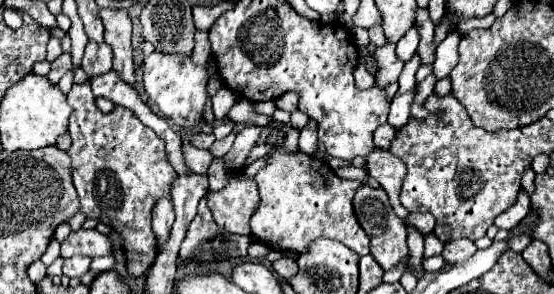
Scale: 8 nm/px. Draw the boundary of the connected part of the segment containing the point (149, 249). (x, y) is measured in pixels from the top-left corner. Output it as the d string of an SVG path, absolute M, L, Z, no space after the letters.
M90 81L73 84L67 95L73 106L69 120L69 134L73 138L71 148L71 174L79 194L81 210L87 218L97 218L123 234L127 250L127 264L131 276L147 274L157 256L155 234L151 230L151 212L157 198L171 196L173 180L177 172L167 160L165 142L145 126L133 112L115 106L109 114L95 106Z

